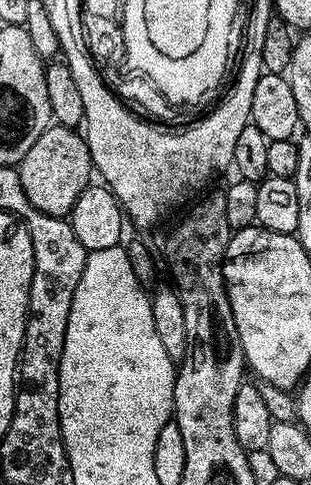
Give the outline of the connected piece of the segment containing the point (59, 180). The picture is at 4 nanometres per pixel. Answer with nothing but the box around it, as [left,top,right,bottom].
[18,125,94,217]

